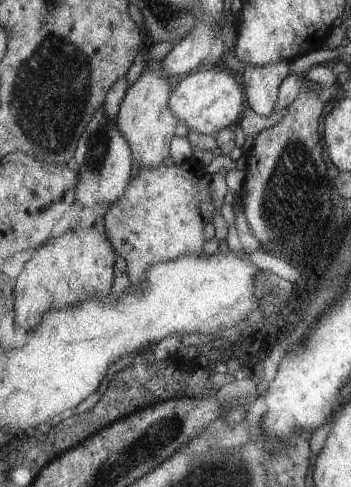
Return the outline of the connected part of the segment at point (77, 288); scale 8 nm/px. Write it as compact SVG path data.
M99 222L90 227L65 232L60 237L50 239L36 255L25 263L25 268L17 276L16 325L27 331L36 329L42 315L50 309L62 309L76 305L90 297L108 297L114 283L114 263L116 249L108 237L108 231Z

